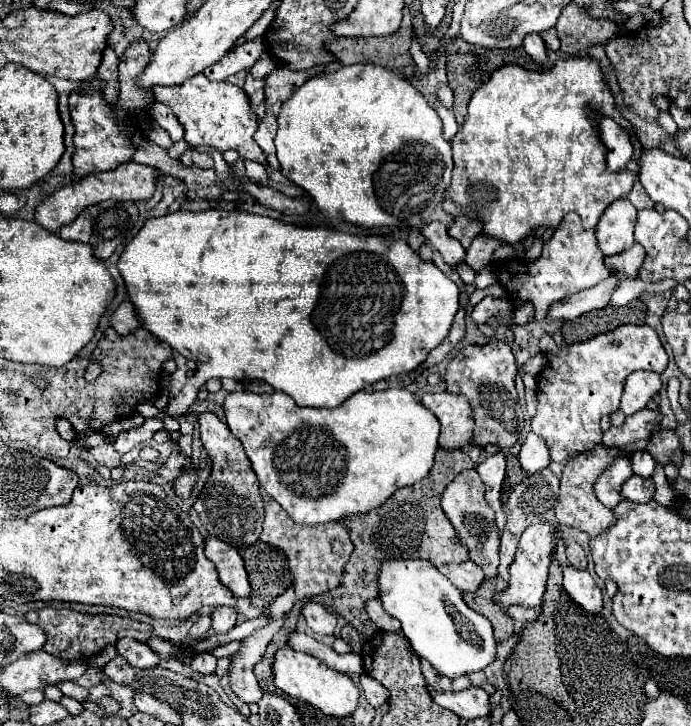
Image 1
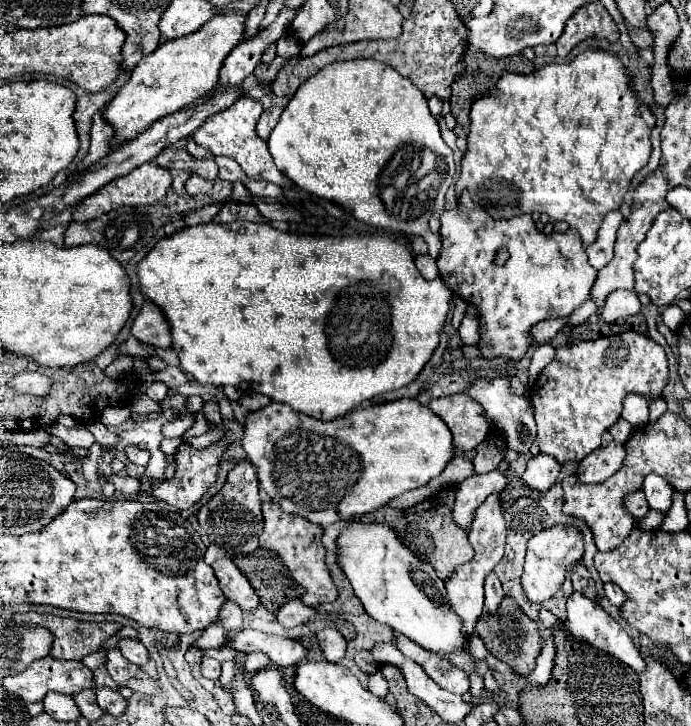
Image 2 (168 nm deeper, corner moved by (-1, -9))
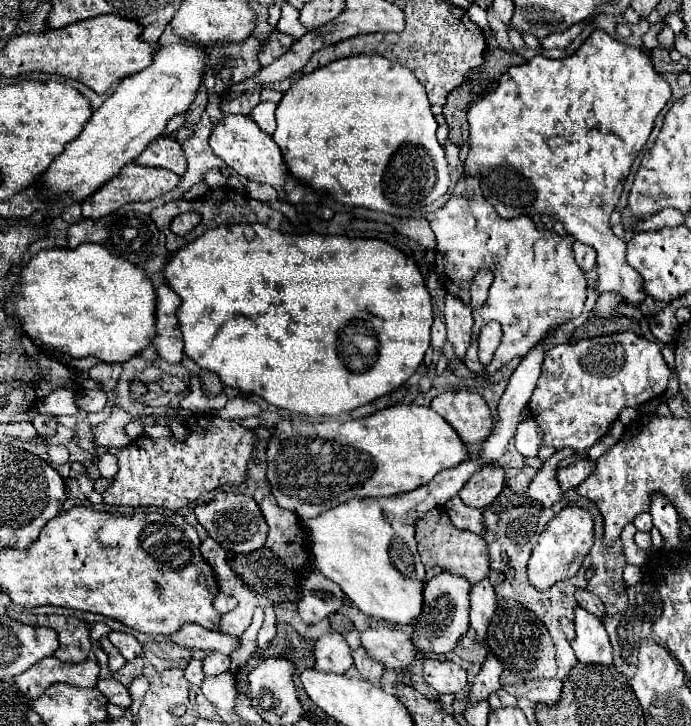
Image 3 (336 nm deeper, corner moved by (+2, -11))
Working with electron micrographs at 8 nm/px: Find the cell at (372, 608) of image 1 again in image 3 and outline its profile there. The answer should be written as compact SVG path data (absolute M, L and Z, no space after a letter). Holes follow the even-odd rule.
M424 658L424 680L438 692L438 694L462 694L468 686L468 674L462 666L450 660L434 660Z

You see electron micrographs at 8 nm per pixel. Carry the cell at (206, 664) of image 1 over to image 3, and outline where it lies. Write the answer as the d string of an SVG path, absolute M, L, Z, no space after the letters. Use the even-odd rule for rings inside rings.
M208 652L202 664L204 664L204 676L218 676L222 672L228 672L230 656L220 654L220 652Z

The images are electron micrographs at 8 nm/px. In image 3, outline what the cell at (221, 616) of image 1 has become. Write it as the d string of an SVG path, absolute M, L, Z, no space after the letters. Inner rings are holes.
M218 594L218 596L214 598L214 608L216 608L220 614L226 614L226 612L234 610L236 604L238 604L238 602L236 602L234 598L226 596L226 594Z

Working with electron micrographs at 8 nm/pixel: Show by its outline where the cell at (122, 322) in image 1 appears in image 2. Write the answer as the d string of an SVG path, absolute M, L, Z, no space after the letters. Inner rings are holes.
M145 302L139 316L135 318L131 326L131 334L155 348L171 348L171 330L169 322L165 322L165 316L161 314L161 308L157 308L155 302Z

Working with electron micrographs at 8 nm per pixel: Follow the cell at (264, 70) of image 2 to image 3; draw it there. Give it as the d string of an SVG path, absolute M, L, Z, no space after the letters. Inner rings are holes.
M278 30L270 36L270 40L268 40L268 44L264 46L264 50L258 54L258 62L260 62L260 66L268 66L268 64L272 64L274 60L278 60L282 54L286 54L288 50L290 50L290 46L292 46L292 36L286 36L286 34L280 34Z

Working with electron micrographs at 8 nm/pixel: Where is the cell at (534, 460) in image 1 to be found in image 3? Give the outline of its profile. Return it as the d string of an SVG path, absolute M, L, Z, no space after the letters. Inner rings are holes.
M570 448L556 452L554 456L550 456L548 460L544 460L542 468L536 472L536 476L532 478L530 486L528 486L528 496L536 502L540 502L542 506L552 506L556 500L560 500L562 496L562 488L556 480L556 472L558 472L558 464L560 460L572 456Z

